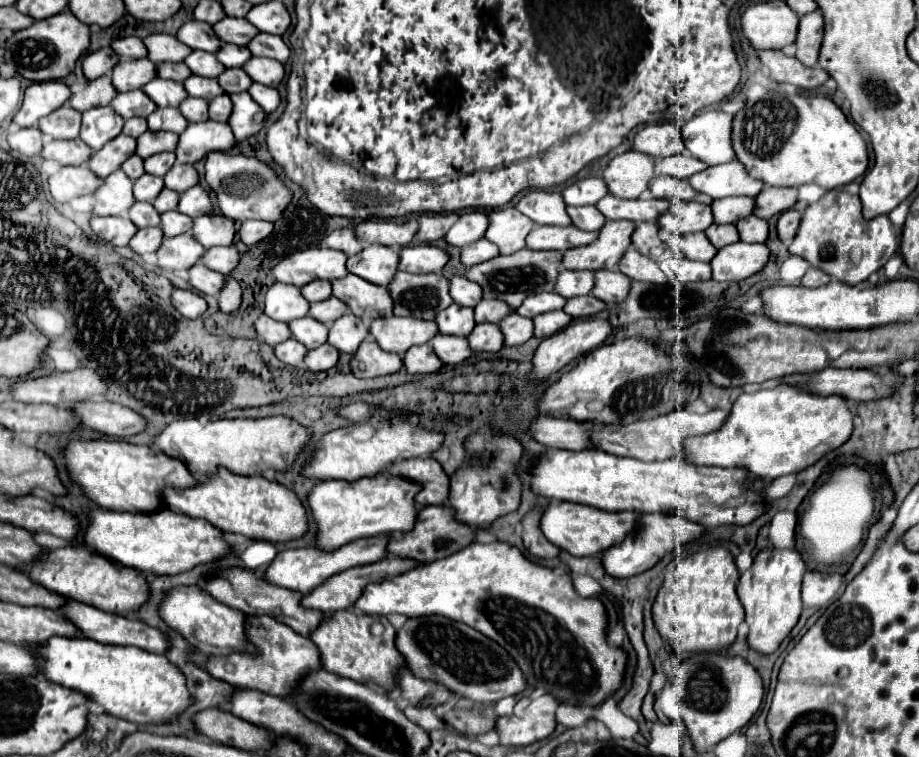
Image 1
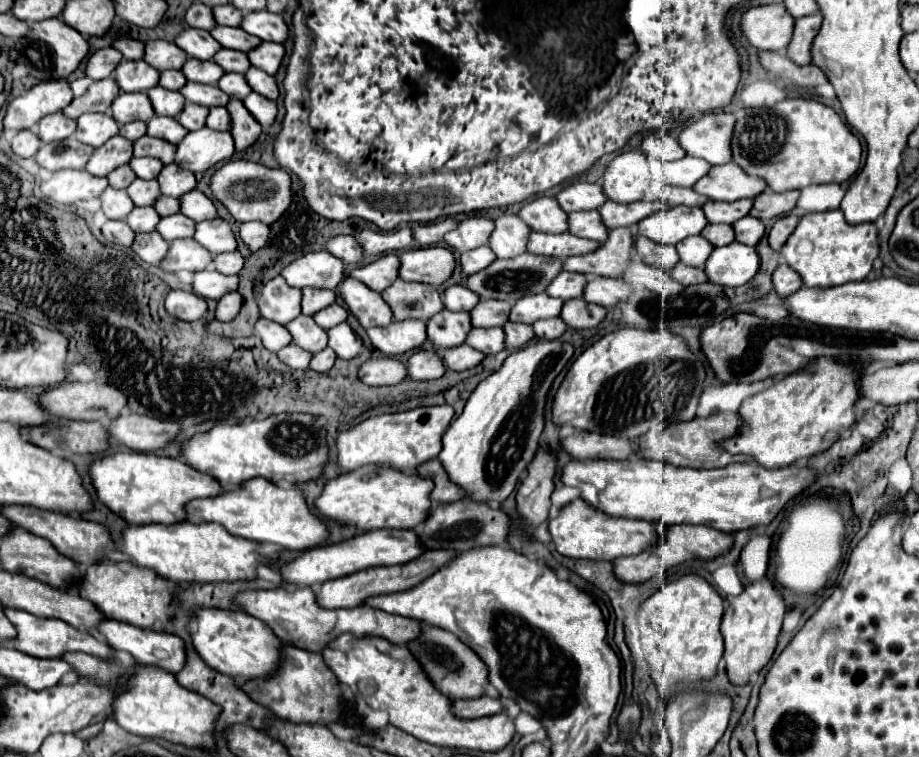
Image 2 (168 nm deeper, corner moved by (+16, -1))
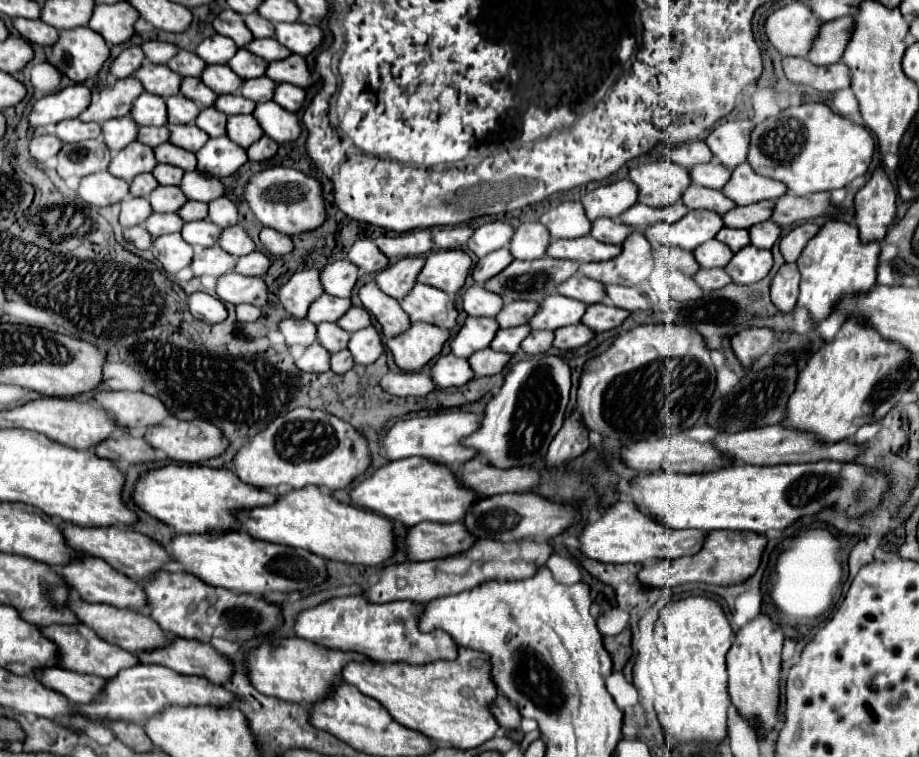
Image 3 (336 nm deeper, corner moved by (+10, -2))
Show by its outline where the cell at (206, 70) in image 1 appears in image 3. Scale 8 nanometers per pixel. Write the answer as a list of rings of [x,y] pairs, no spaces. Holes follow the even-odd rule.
[[[208,65],[200,79],[218,95],[238,93],[242,85],[242,79],[228,65]]]

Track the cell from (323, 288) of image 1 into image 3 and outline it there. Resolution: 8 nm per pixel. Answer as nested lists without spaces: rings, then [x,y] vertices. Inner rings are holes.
[[[324,293],[322,297],[318,297],[312,305],[310,305],[310,311],[308,311],[308,317],[312,323],[322,323],[322,321],[338,321],[348,309],[352,307],[352,301],[350,299],[340,299],[340,297],[334,297],[334,295],[328,295]]]

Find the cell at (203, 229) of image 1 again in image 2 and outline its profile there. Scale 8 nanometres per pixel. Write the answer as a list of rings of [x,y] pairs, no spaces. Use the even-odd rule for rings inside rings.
[[[222,218],[198,222],[196,232],[194,232],[194,240],[214,256],[222,254],[222,252],[236,250],[236,238],[234,238],[228,222]]]

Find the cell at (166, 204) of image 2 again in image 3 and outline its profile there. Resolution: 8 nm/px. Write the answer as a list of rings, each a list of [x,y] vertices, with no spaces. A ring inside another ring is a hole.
[[[188,201],[186,207],[182,207],[182,211],[178,211],[178,215],[188,223],[188,221],[202,221],[208,215],[208,203],[200,203],[200,201]]]

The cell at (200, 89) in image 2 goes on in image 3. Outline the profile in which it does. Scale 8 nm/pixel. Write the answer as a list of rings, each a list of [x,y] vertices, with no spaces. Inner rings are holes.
[[[222,95],[216,103],[216,109],[226,115],[240,115],[240,113],[254,113],[256,103],[242,97],[242,95]]]

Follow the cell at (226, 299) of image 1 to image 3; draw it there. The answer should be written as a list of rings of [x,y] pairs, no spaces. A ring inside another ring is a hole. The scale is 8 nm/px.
[[[238,305],[236,307],[236,317],[240,323],[248,323],[248,321],[256,321],[260,317],[260,309],[254,305]]]

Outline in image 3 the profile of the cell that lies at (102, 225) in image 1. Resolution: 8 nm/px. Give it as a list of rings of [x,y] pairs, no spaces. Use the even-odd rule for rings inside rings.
[[[132,227],[132,229],[126,229],[124,231],[124,237],[132,243],[136,243],[138,249],[150,249],[152,247],[152,235],[144,229],[144,227]]]

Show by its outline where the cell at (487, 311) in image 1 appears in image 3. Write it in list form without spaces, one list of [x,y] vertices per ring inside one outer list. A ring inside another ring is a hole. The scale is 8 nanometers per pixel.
[[[512,301],[506,303],[504,311],[496,317],[496,321],[500,323],[500,327],[518,327],[518,325],[526,325],[540,309],[540,303],[536,301]]]

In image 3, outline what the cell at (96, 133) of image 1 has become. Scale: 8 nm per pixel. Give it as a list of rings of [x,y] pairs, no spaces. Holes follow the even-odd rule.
[[[130,117],[110,119],[108,123],[102,125],[102,135],[104,135],[104,143],[110,147],[110,151],[118,153],[118,151],[122,151],[122,147],[136,141],[138,125]]]

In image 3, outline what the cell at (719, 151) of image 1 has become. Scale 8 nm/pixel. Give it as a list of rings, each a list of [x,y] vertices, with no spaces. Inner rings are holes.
[[[726,121],[710,131],[706,143],[722,165],[734,169],[748,157],[750,133],[754,127],[752,121]]]

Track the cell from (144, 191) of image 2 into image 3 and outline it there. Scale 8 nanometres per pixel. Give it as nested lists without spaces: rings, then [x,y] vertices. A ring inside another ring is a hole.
[[[158,187],[150,193],[148,197],[152,209],[156,213],[176,213],[186,201],[188,197],[182,193],[180,187]]]

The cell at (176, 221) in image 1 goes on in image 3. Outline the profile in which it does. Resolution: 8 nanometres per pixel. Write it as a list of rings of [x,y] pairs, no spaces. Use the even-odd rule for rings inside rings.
[[[192,221],[192,223],[186,223],[182,229],[182,237],[190,245],[200,245],[200,247],[218,245],[220,235],[222,235],[222,227],[214,225],[212,221]]]

